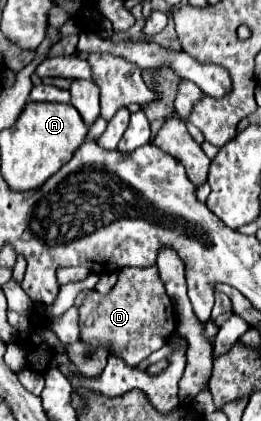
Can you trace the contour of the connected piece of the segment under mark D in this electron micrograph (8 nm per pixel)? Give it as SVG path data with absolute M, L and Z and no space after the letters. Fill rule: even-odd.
M122 268L116 286L100 296L96 290L88 292L80 312L80 342L86 346L104 346L110 356L120 356L128 366L162 348L176 330L176 312L166 288L160 280L158 268Z

